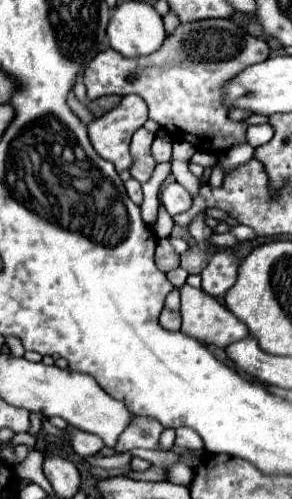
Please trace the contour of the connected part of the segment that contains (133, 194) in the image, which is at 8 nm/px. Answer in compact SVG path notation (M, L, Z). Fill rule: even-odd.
M128 179L124 185L126 185L126 191L128 191L128 197L130 197L136 205L140 205L140 203L142 203L142 185L140 185L136 179Z

